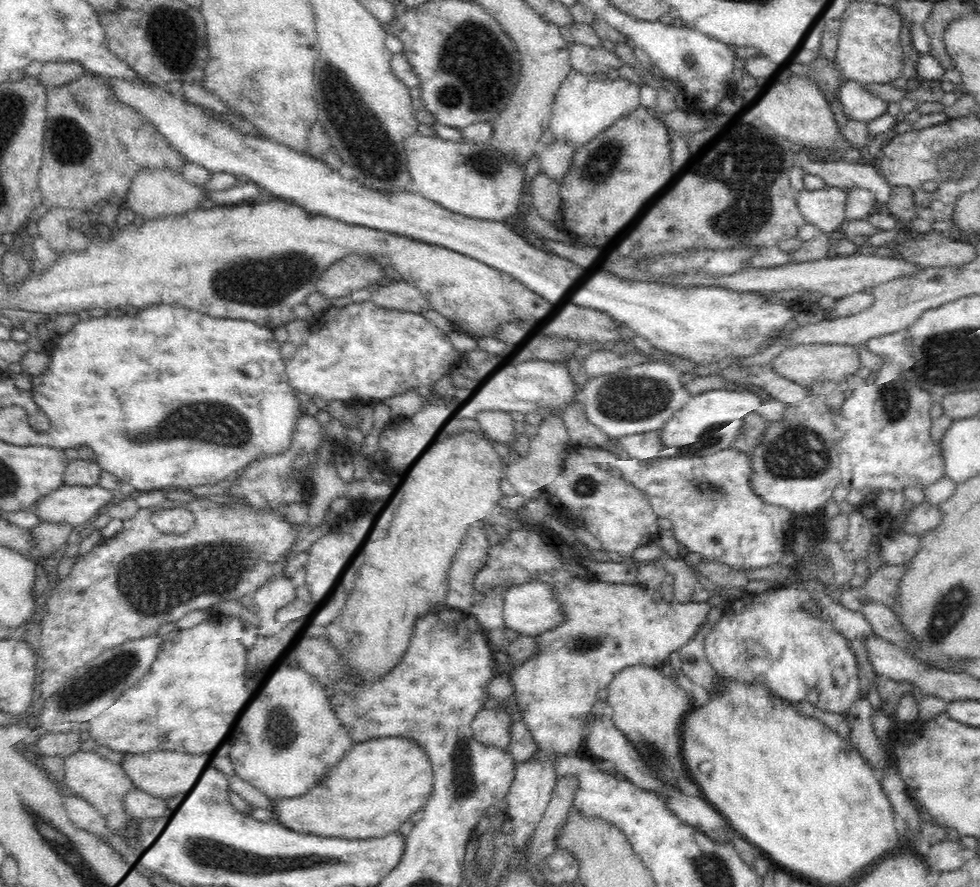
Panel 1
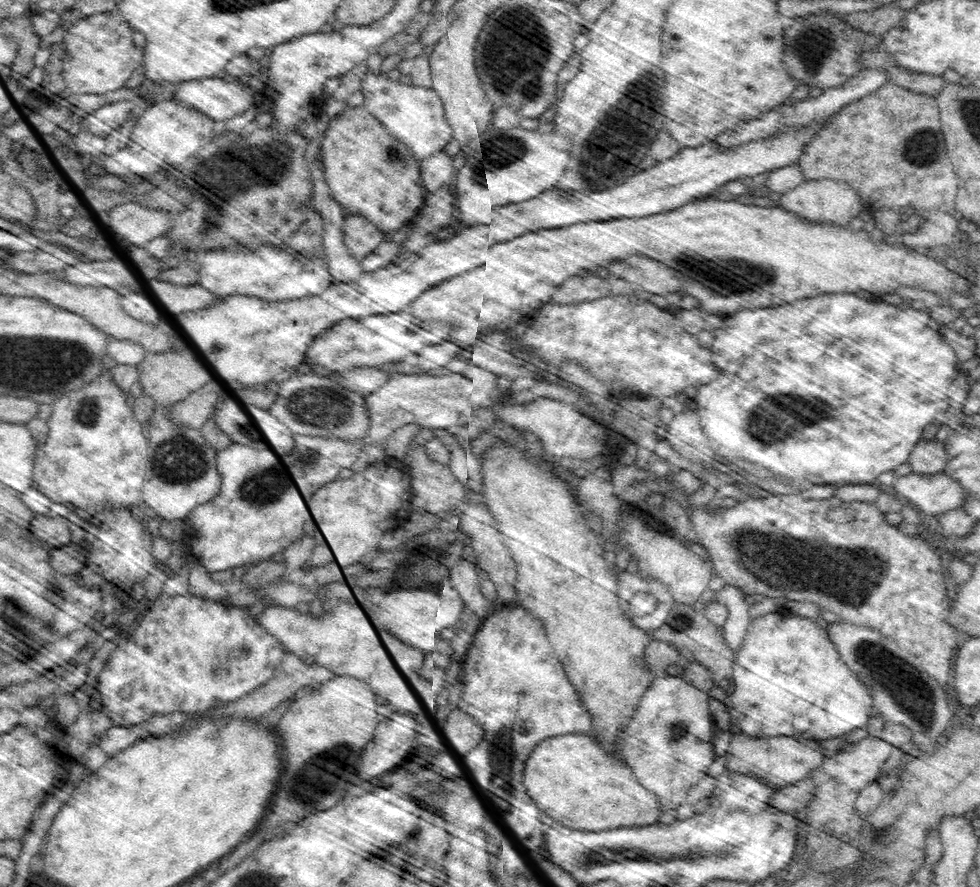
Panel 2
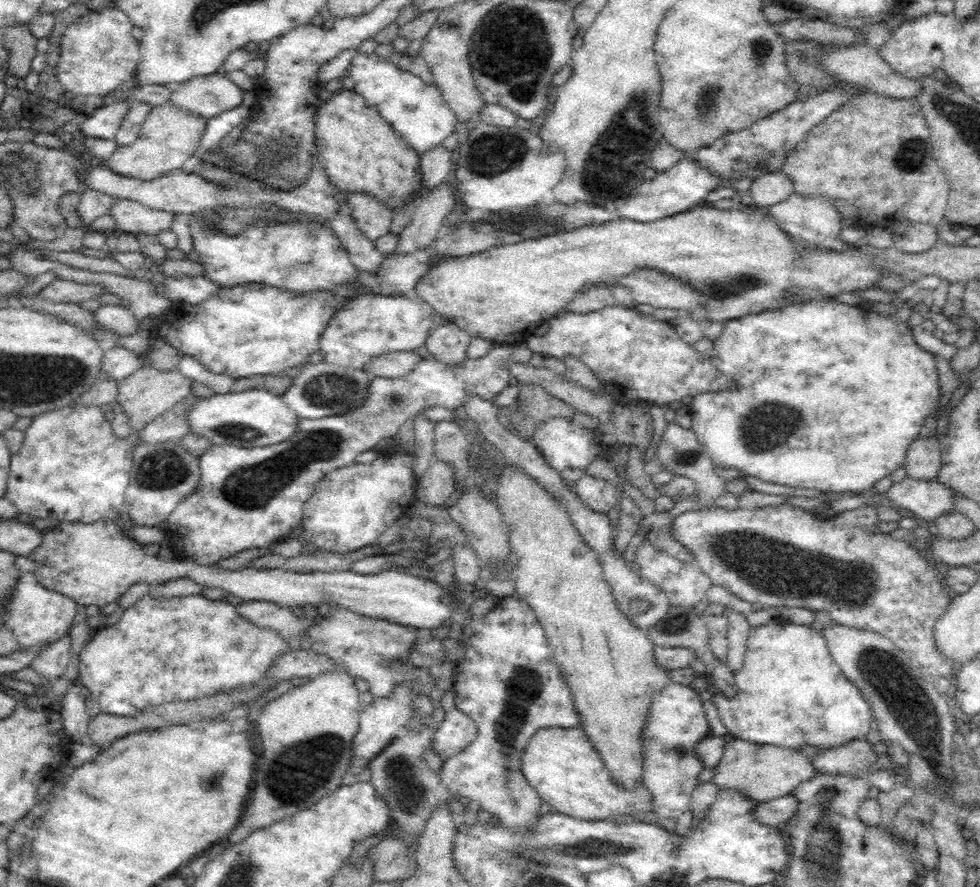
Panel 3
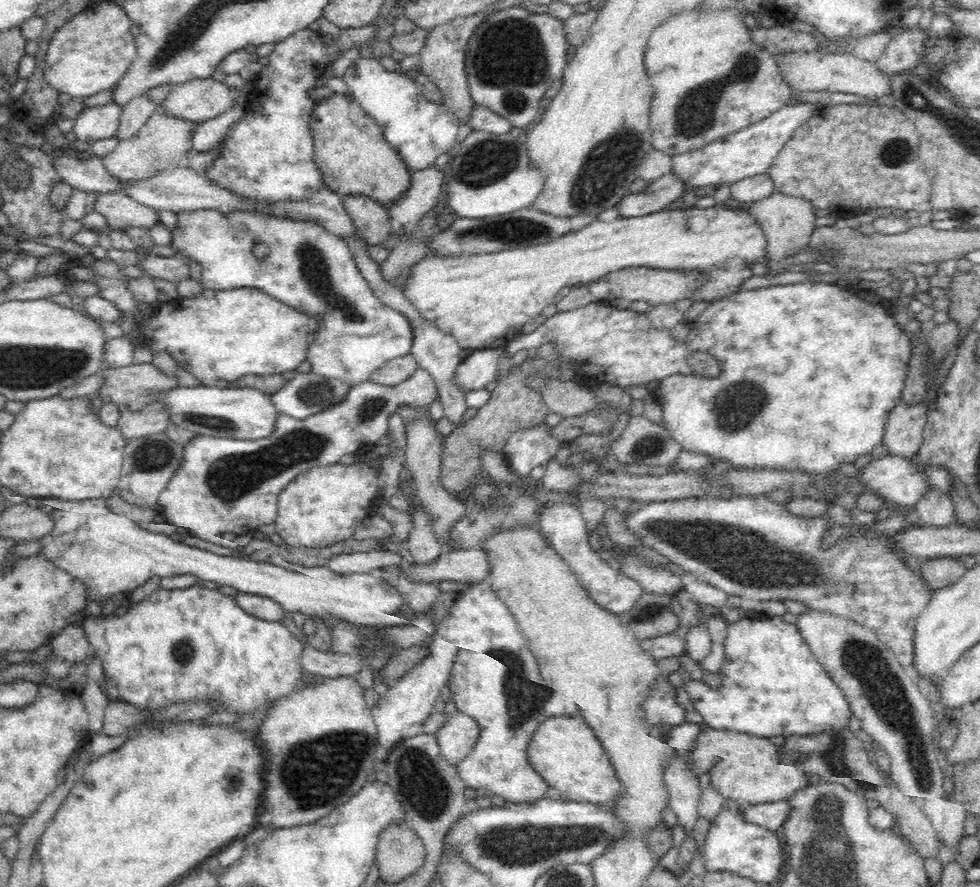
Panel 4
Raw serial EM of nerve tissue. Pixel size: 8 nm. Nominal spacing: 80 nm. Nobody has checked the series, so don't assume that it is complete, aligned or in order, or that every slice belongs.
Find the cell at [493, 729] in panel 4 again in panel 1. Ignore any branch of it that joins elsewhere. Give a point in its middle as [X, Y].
[441, 683]

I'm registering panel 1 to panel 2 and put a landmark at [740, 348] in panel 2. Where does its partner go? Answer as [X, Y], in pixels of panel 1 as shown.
[255, 359]

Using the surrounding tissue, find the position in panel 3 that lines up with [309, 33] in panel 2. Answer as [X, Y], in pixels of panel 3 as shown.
[304, 24]

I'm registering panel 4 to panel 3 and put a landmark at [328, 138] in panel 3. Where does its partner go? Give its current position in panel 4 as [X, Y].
[329, 145]

